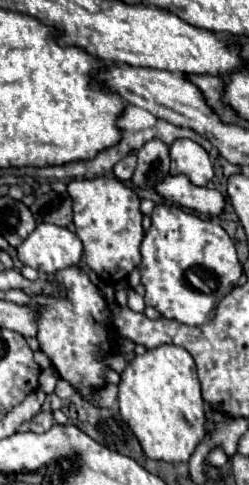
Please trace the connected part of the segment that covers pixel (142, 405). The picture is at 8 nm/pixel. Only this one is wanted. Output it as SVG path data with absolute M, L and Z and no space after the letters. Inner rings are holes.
M160 346L136 356L122 372L118 386L120 416L138 438L144 454L152 460L188 462L196 446L204 440L204 400L192 356L178 346Z

